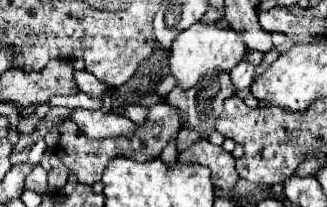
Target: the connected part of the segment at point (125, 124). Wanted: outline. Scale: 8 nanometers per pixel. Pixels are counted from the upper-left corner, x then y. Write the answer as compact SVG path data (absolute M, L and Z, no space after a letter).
M72 109L70 117L60 119L62 121L72 121L76 123L88 137L92 139L104 139L104 137L116 137L116 135L124 135L124 133L132 133L136 129L136 125L116 113L104 113L100 109L92 111L92 109Z

